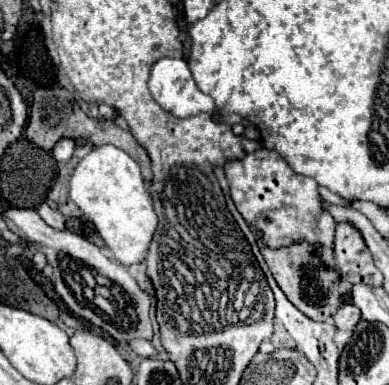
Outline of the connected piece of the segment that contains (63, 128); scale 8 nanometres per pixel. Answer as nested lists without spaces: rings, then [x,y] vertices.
[[[51,87],[51,89],[37,89],[33,93],[33,105],[31,105],[31,115],[29,115],[29,125],[25,129],[25,135],[29,137],[29,141],[33,141],[37,147],[45,149],[45,151],[51,151],[53,145],[61,139],[61,137],[71,137],[71,139],[89,139],[93,145],[115,145],[123,151],[127,151],[141,167],[141,173],[143,173],[143,179],[147,183],[151,183],[151,159],[147,155],[147,151],[137,143],[137,139],[117,127],[113,121],[97,121],[97,119],[91,119],[87,117],[81,107],[73,101],[73,95],[67,91],[67,89],[61,89],[61,87]]]

